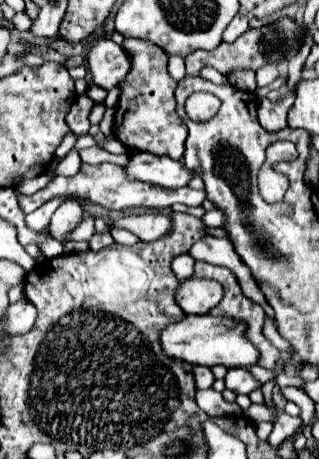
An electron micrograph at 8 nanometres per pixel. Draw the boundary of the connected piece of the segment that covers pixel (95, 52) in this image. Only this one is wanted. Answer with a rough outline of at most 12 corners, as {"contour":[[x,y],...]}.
{"contour":[[112,39],[90,47],[94,85],[112,89],[130,73],[130,55]]}

